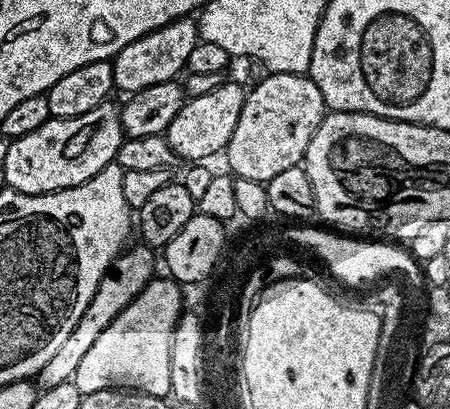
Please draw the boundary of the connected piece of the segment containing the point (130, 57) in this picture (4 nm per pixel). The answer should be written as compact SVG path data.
M192 18L175 20L134 42L130 42L112 60L114 85L124 94L146 90L146 86L158 86L158 82L176 80L179 72L183 73L188 66L190 53L201 41L197 21Z

